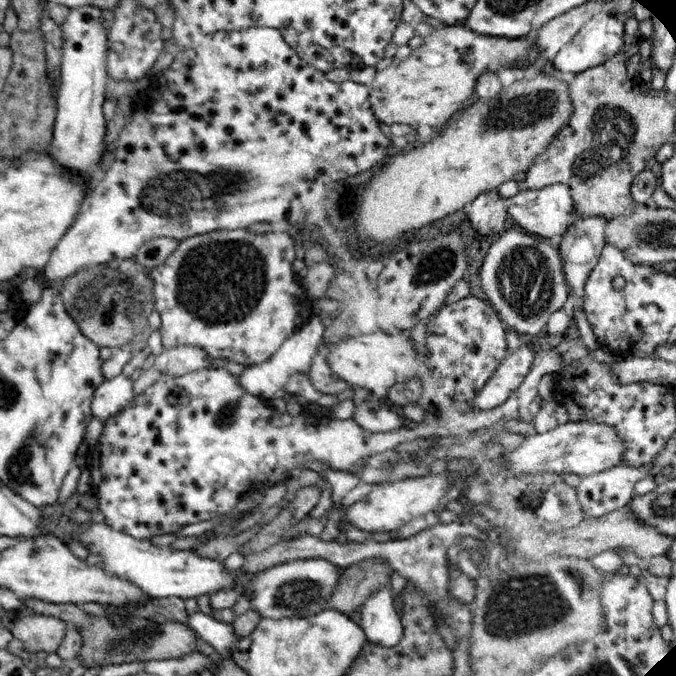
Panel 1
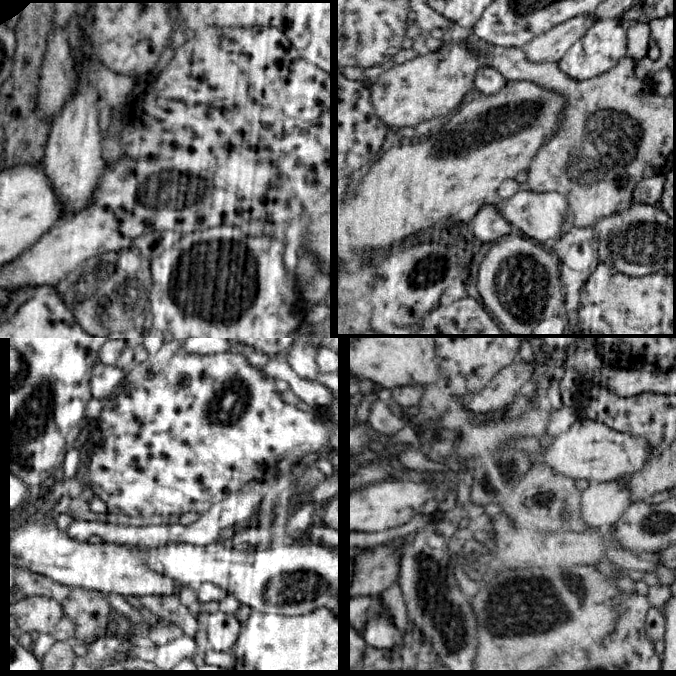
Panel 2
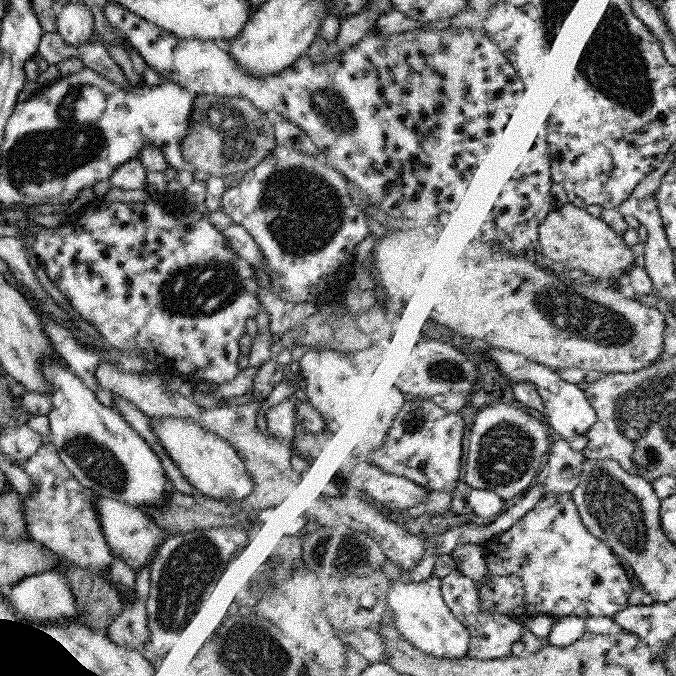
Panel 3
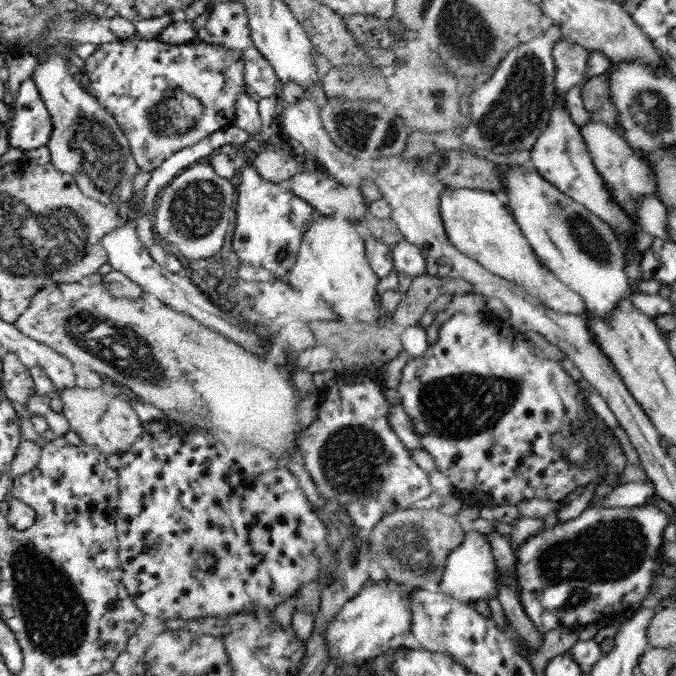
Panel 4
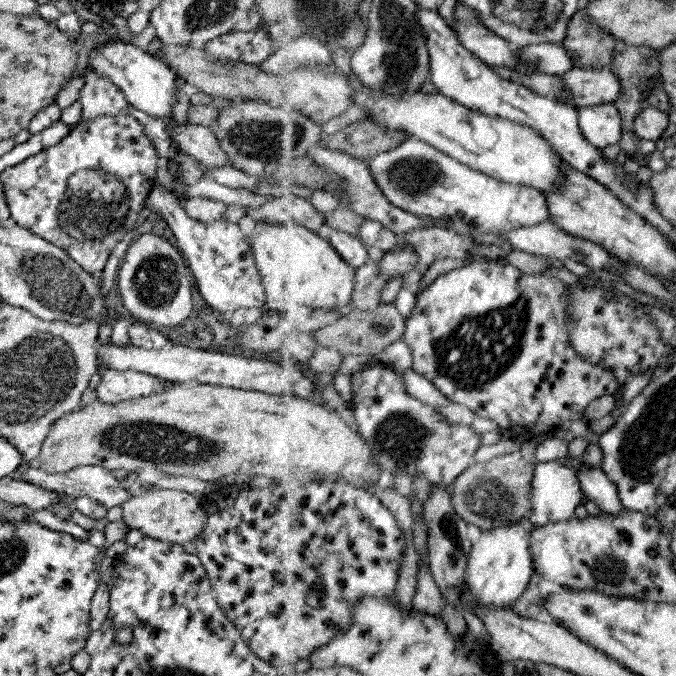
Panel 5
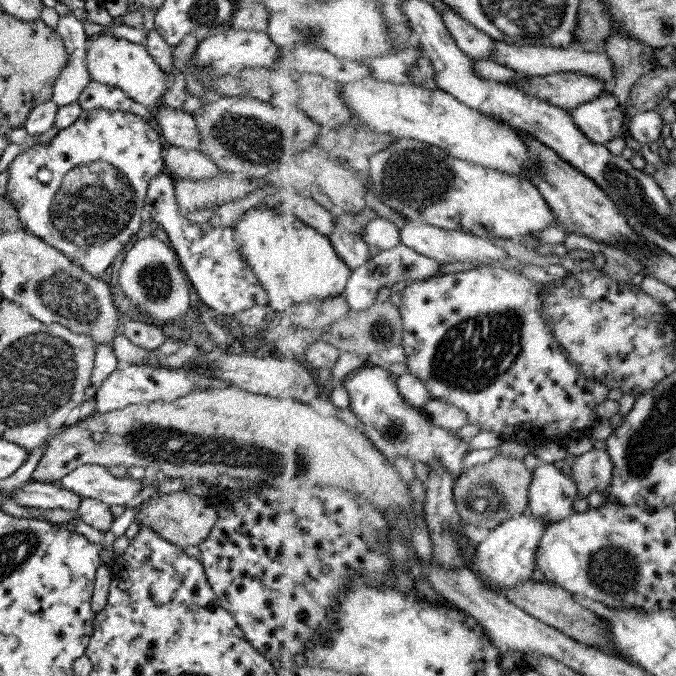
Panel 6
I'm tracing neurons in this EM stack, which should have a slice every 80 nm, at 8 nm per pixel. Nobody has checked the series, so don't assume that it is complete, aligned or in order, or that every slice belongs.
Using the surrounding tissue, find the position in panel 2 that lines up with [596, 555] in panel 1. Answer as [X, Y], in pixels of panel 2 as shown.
[597, 560]

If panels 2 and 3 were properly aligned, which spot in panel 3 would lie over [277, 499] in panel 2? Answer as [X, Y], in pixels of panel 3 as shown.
[159, 392]

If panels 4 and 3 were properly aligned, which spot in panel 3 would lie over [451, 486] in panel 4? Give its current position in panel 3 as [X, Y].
[204, 203]

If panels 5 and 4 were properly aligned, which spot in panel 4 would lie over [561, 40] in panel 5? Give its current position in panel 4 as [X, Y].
[666, 162]

